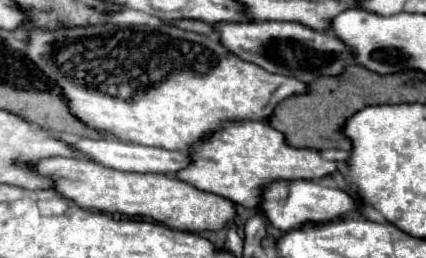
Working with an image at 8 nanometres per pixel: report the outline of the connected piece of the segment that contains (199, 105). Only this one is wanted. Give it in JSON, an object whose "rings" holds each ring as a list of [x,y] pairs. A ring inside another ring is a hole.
{"rings":[[[92,25],[58,31],[32,31],[26,55],[36,67],[60,83],[72,115],[82,123],[104,131],[120,141],[138,145],[190,151],[196,143],[208,141],[228,121],[266,121],[272,117],[278,103],[292,95],[308,93],[308,85],[286,77],[268,75],[254,63],[240,59],[228,51],[216,33],[198,35],[178,27],[144,27],[144,25]]]}

